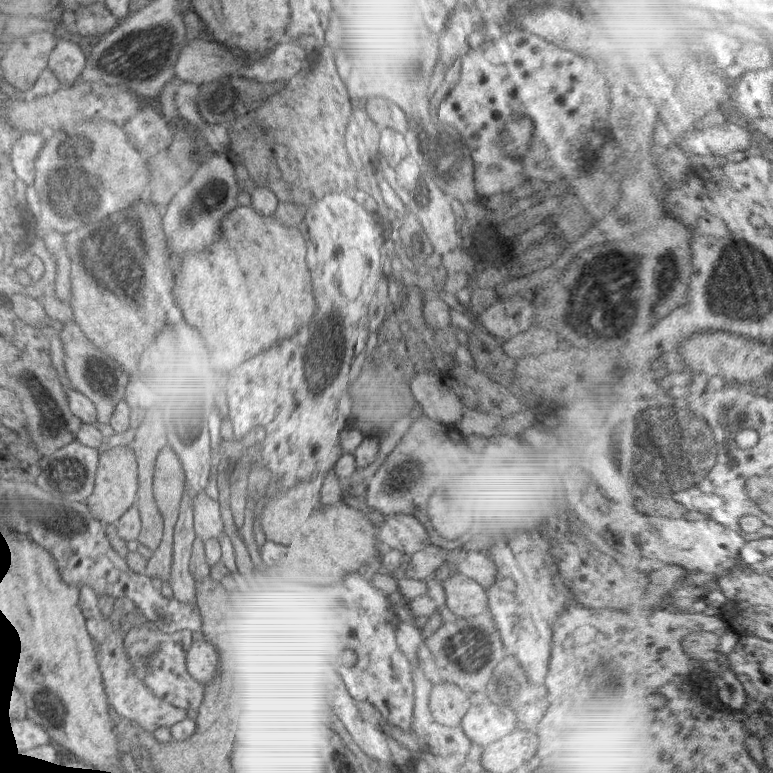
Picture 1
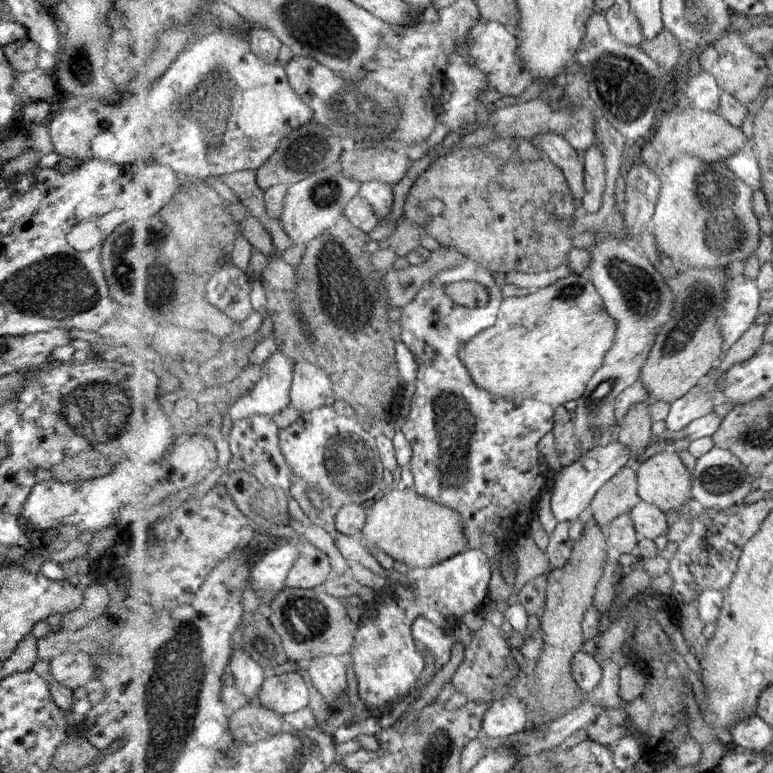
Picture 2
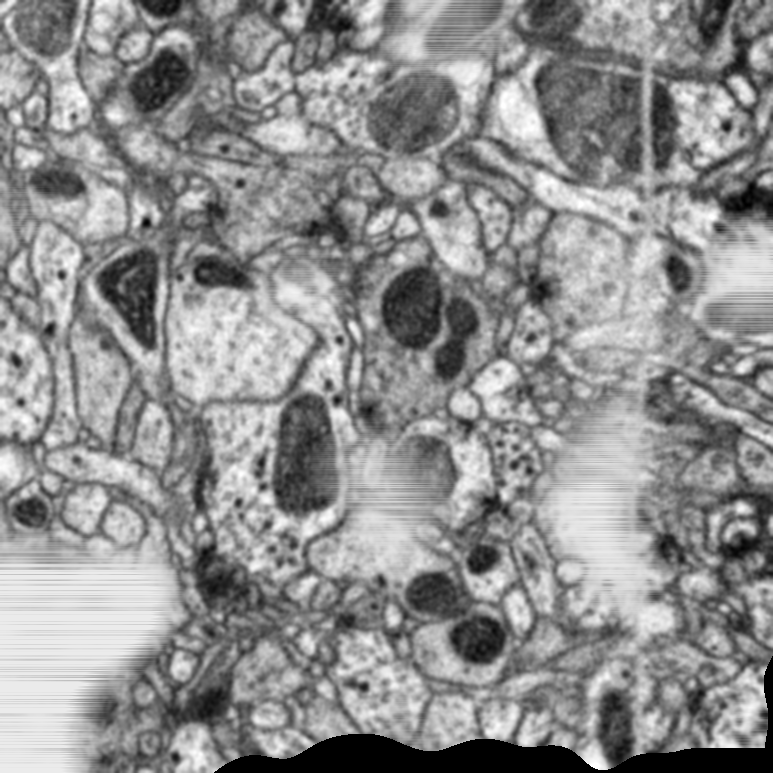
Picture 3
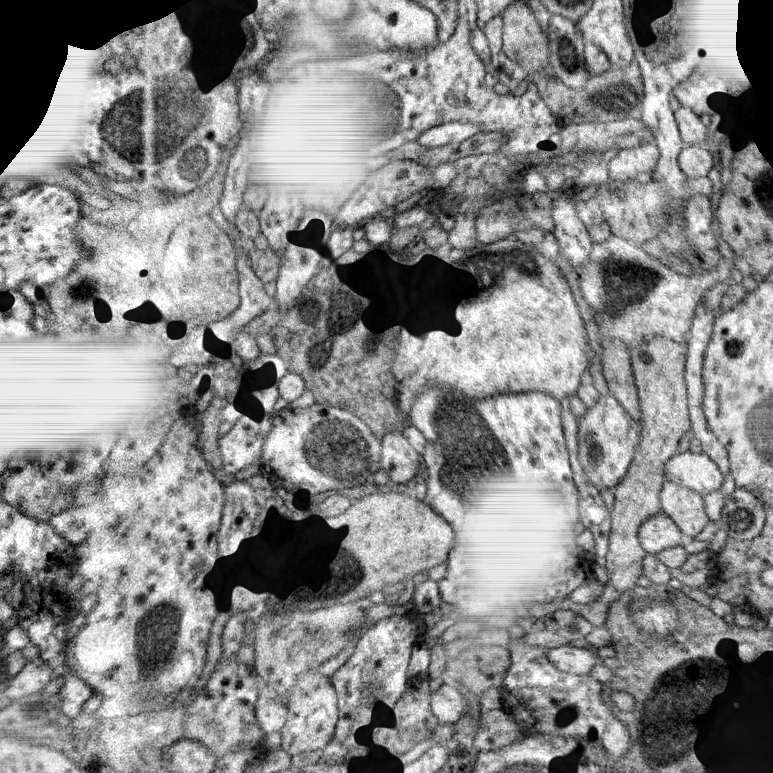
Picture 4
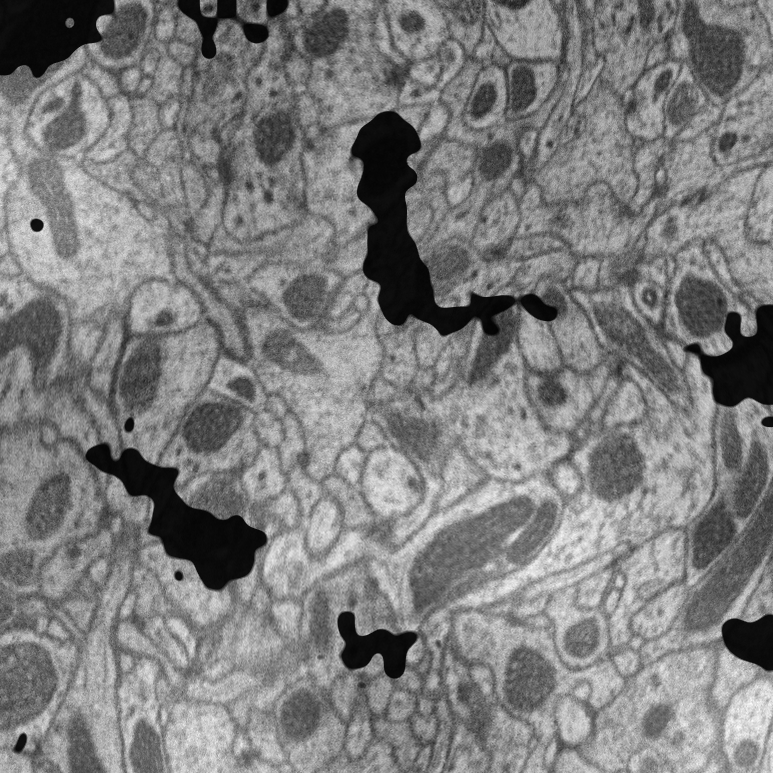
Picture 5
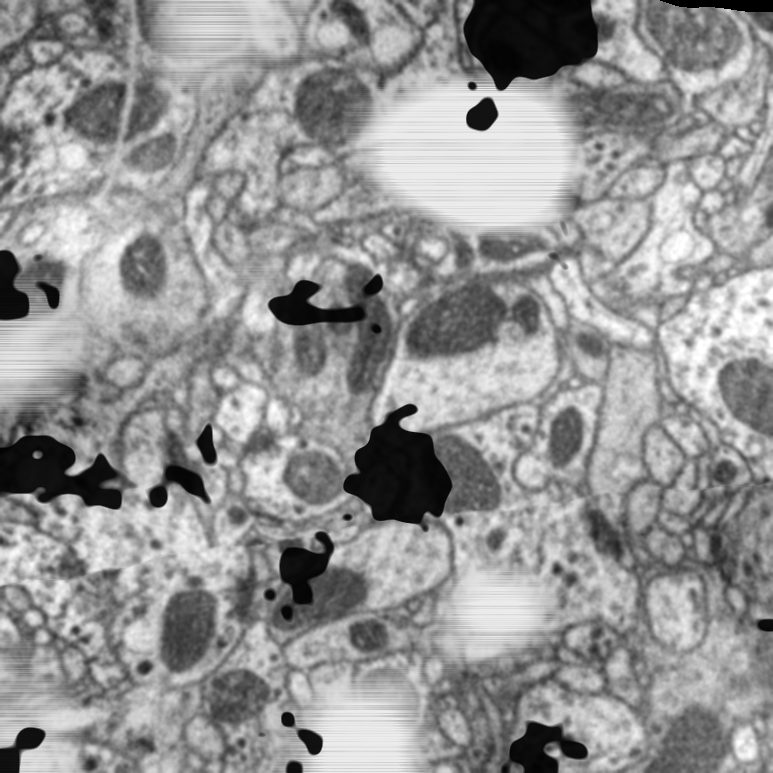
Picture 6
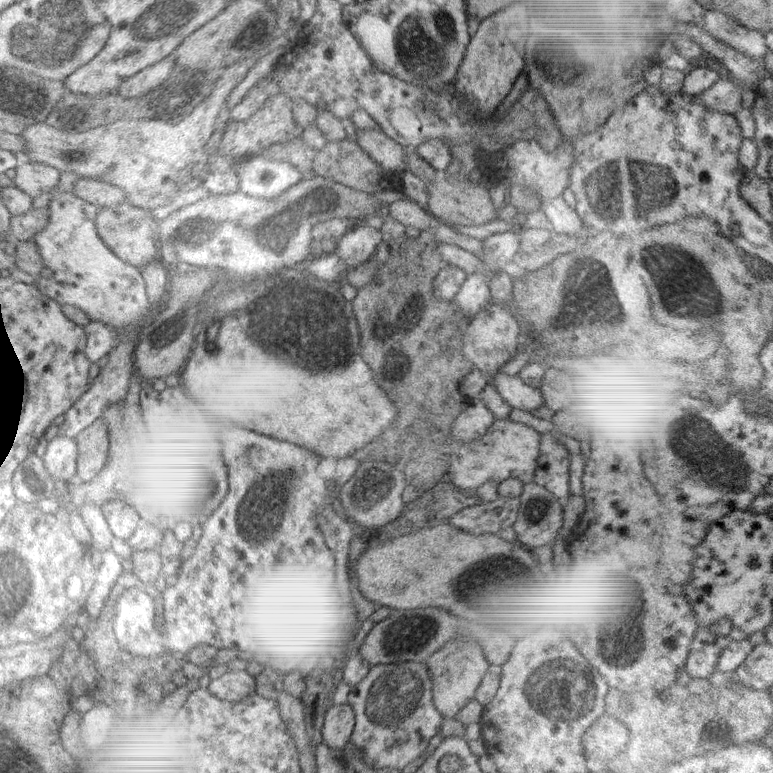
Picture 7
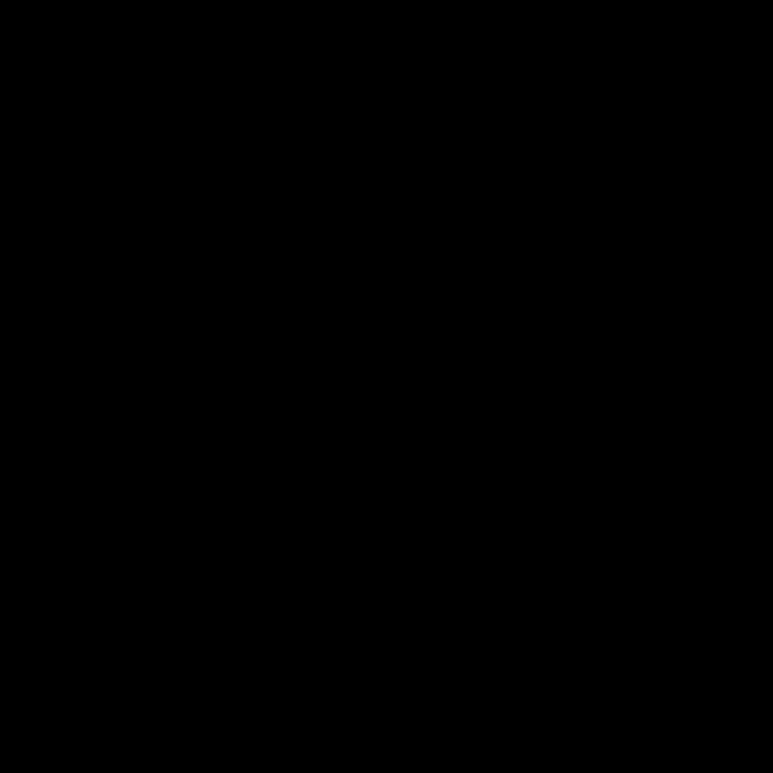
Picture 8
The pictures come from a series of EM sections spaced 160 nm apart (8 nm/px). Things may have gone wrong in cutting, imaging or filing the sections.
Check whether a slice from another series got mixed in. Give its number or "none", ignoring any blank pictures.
5

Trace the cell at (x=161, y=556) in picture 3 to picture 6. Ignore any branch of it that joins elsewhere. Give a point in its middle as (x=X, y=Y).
(x=633, y=404)

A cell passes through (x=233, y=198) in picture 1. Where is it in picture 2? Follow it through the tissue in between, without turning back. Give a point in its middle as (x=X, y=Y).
(x=638, y=295)

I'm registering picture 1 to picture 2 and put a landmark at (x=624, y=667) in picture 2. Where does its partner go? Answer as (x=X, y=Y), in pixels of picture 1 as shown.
(x=164, y=655)

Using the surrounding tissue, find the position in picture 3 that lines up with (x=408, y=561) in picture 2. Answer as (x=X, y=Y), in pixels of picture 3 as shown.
(x=353, y=568)

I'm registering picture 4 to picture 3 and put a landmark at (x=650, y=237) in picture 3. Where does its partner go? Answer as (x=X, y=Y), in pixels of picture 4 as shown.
(x=148, y=211)

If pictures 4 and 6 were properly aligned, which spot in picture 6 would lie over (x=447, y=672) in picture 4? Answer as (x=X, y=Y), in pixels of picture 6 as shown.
(x=463, y=696)

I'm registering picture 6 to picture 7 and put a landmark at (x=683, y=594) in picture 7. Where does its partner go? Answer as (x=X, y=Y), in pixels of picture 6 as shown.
(x=133, y=607)

